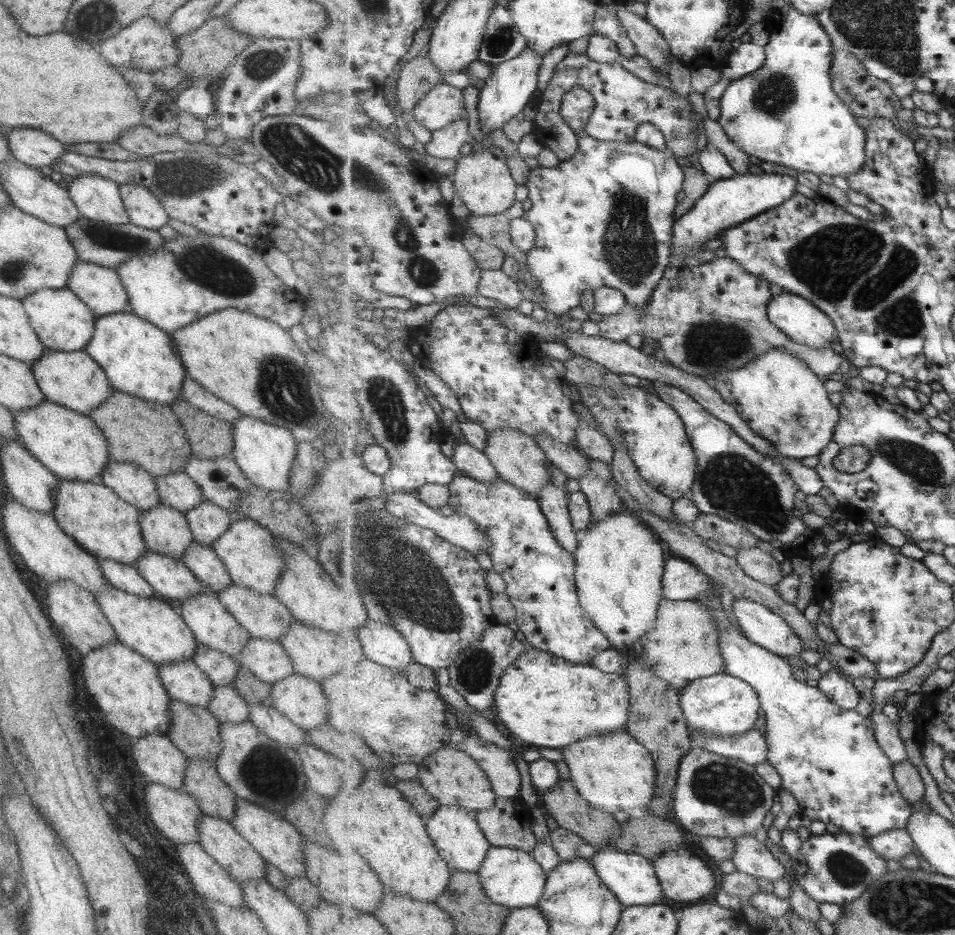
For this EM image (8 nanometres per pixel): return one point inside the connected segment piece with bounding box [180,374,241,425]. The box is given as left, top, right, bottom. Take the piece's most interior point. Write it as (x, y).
(195, 394)

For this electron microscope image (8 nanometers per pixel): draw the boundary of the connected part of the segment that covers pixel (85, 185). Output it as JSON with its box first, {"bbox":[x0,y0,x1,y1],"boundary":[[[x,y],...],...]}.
{"bbox":[67,174,129,225],"boundary":[[[91,174],[70,178],[68,182],[67,193],[80,216],[111,225],[129,222],[115,182]]]}

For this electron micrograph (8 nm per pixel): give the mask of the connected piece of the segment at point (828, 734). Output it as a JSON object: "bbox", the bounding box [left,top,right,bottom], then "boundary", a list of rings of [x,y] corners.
{"bbox":[699,591,915,838],"boundary":[[[712,591],[699,602],[710,607],[715,621],[719,624],[719,647],[722,648],[726,661],[725,673],[747,681],[759,693],[761,708],[766,715],[768,761],[777,768],[783,779],[781,790],[795,796],[803,809],[803,815],[811,821],[821,820],[825,824],[834,824],[839,831],[868,838],[887,831],[907,829],[915,805],[903,796],[902,789],[898,787],[894,775],[894,761],[878,744],[875,723],[871,716],[862,716],[857,710],[841,708],[818,686],[795,680],[792,665],[788,660],[755,644],[744,632],[740,634],[735,629],[725,615],[726,609],[717,591]]]}

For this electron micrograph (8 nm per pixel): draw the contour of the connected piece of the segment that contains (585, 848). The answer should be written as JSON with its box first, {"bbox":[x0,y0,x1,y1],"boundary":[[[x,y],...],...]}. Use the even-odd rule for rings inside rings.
{"bbox":[548,827,597,861],"boundary":[[[559,827],[557,830],[550,832],[548,841],[557,850],[557,854],[562,861],[574,861],[577,858],[592,859],[597,853],[597,848],[589,844],[578,834]]]}

